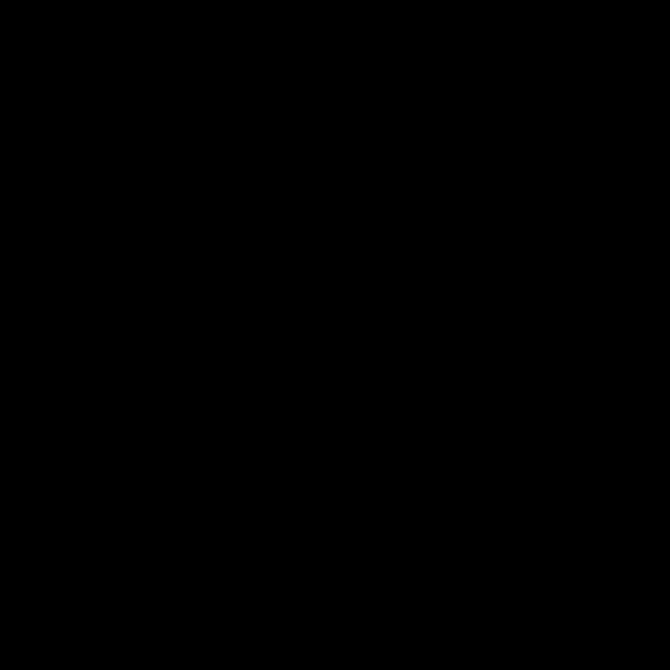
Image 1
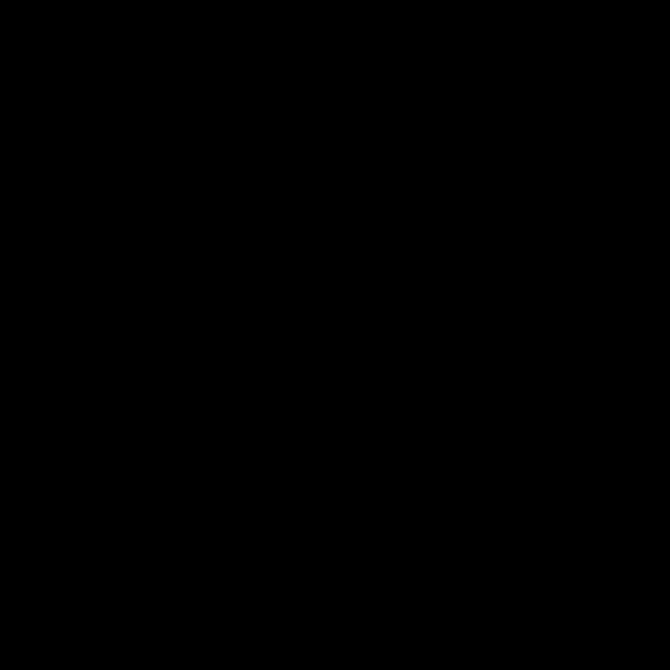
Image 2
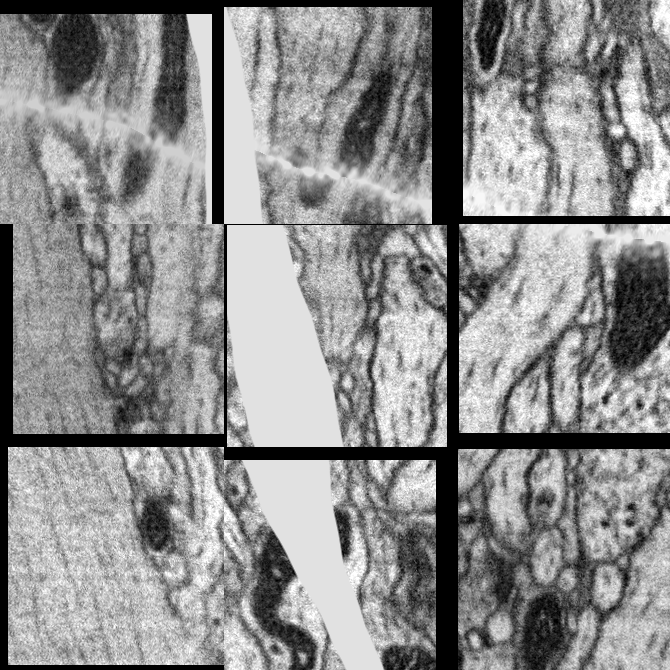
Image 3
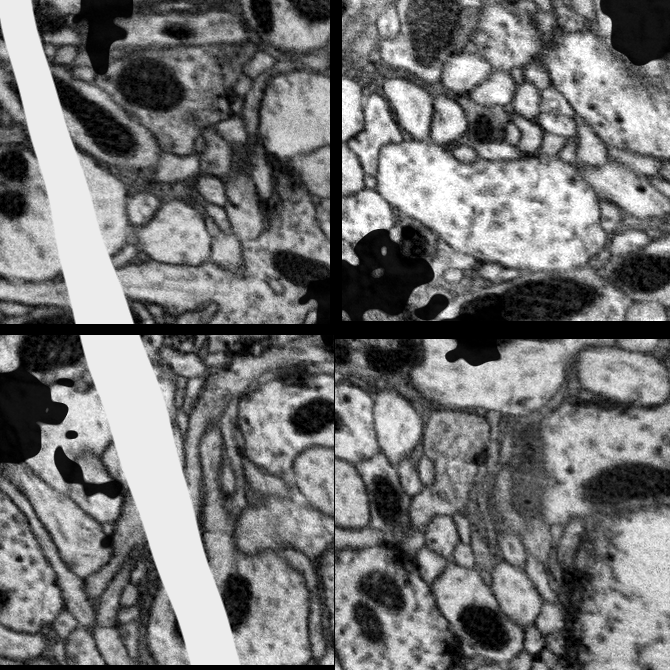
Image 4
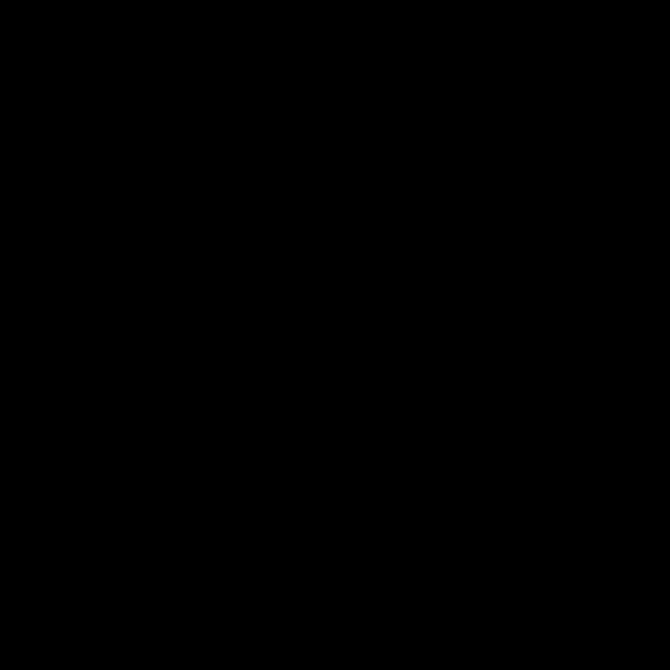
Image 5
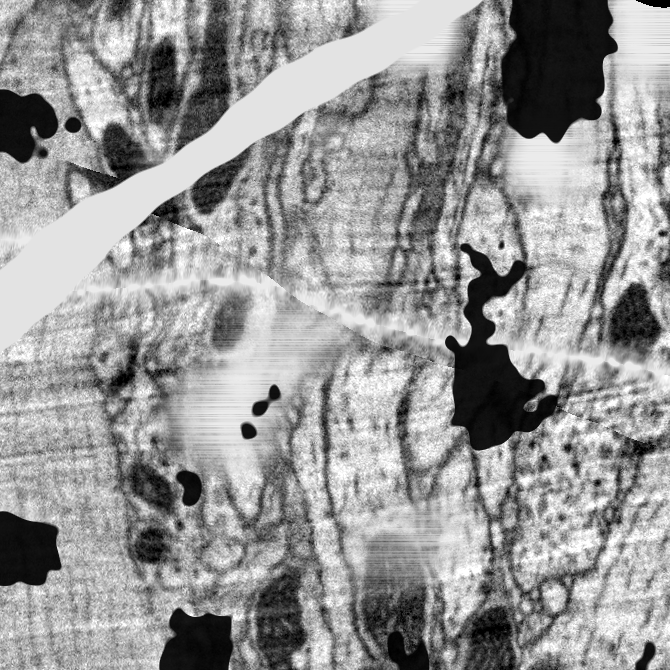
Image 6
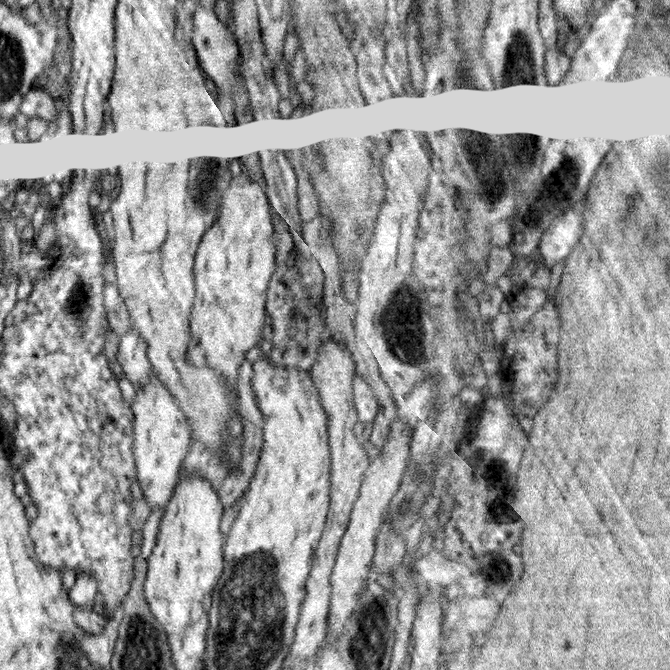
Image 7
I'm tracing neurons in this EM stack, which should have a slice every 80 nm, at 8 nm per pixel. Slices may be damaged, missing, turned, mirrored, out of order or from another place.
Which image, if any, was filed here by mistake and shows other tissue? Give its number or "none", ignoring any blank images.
4

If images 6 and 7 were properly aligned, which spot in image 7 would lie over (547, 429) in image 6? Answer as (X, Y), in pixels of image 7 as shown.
(99, 428)

